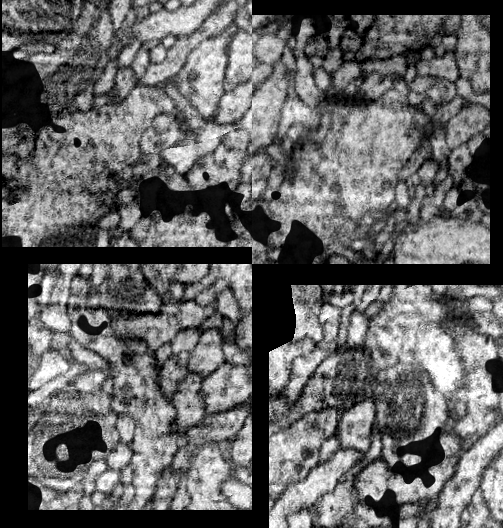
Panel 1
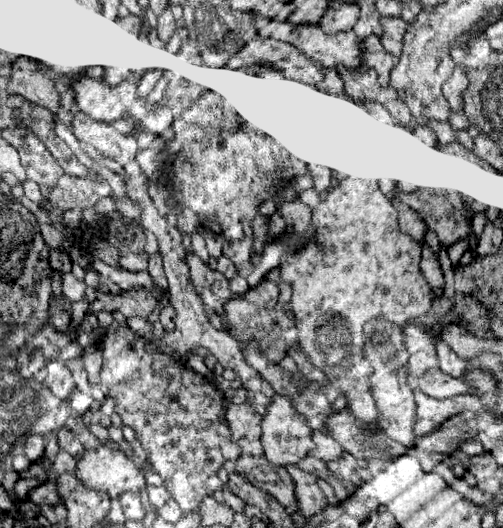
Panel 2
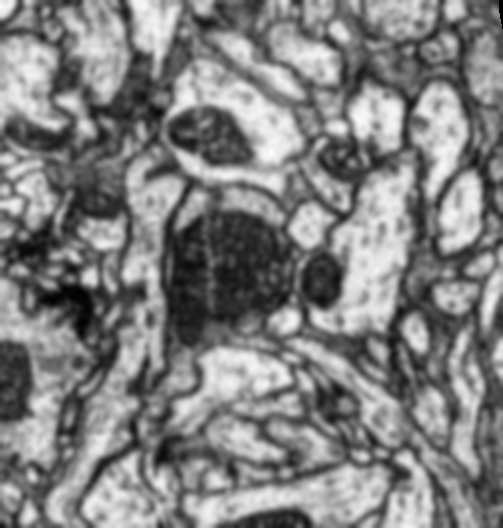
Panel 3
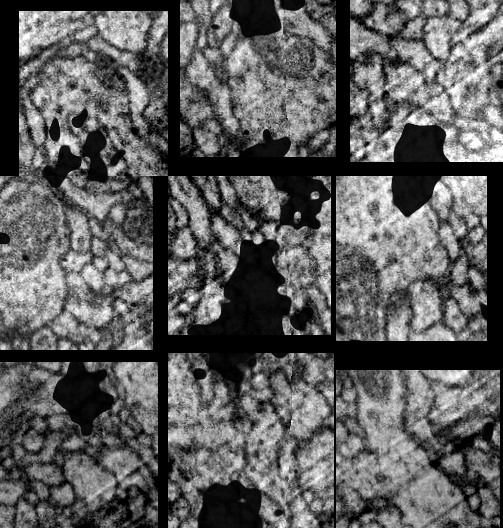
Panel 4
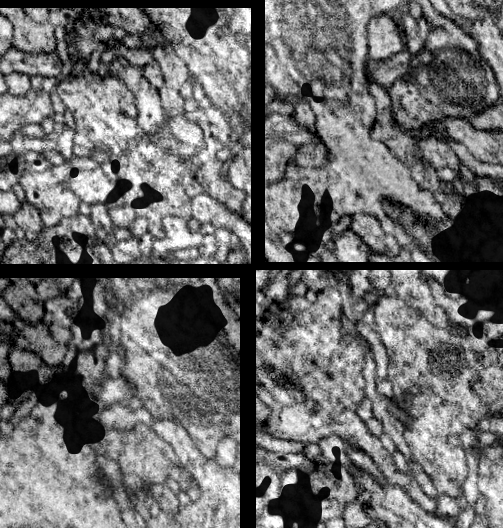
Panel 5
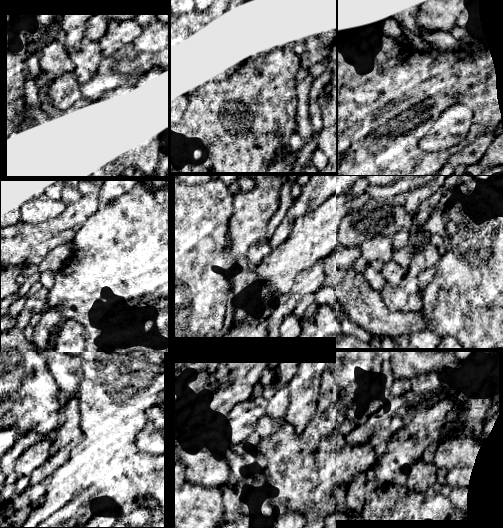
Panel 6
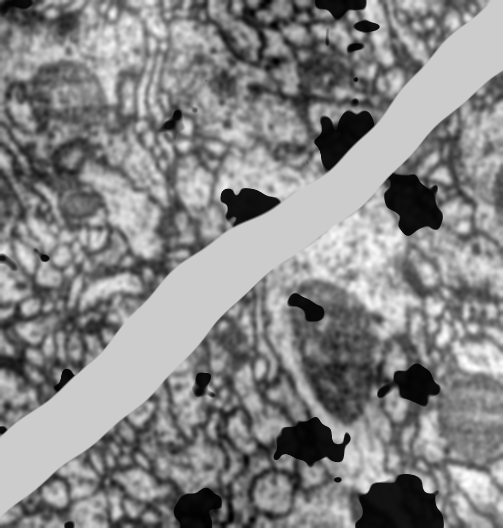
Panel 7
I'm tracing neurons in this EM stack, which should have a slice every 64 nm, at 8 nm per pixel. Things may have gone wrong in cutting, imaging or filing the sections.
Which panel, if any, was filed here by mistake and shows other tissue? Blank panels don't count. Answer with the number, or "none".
3

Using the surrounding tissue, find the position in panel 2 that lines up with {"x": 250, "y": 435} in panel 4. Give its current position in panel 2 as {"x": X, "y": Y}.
{"x": 233, "y": 432}

